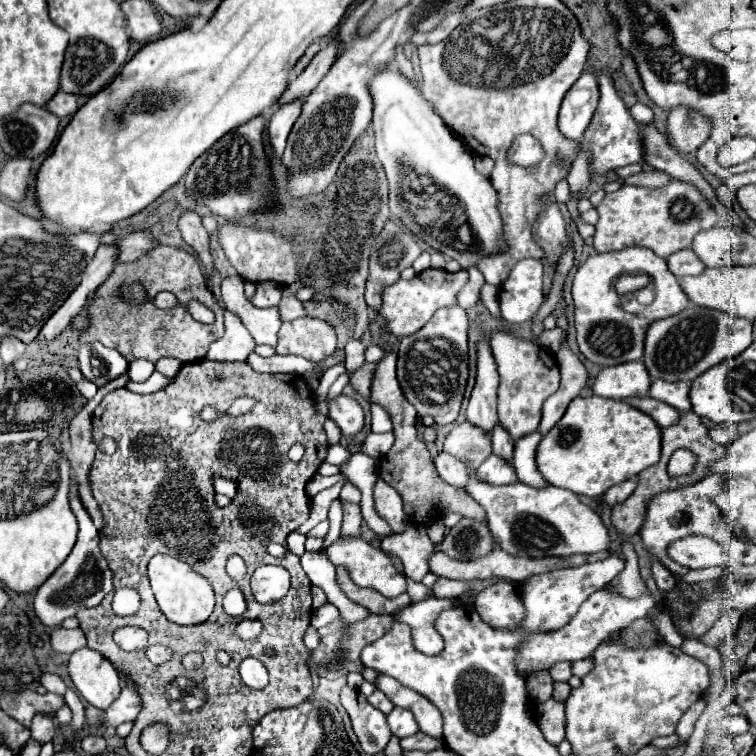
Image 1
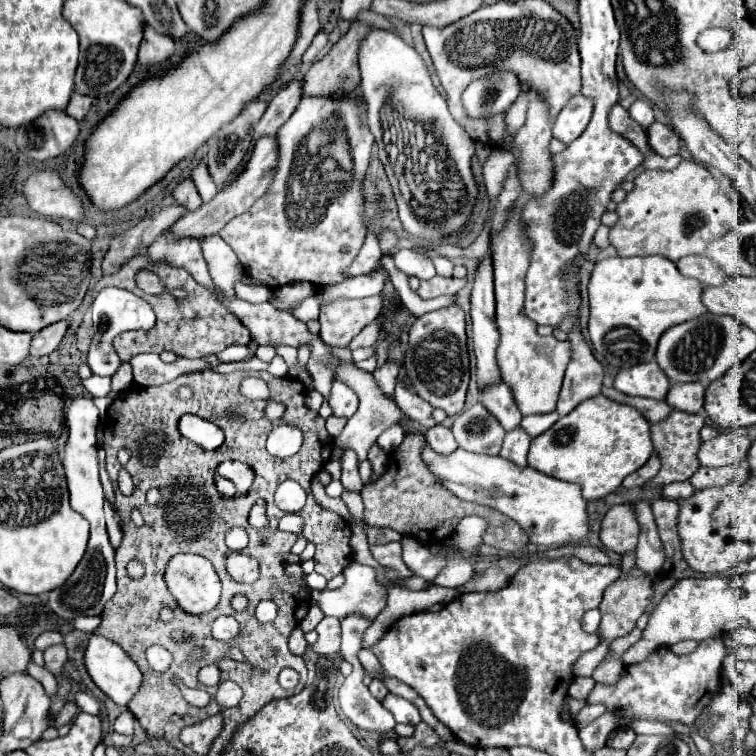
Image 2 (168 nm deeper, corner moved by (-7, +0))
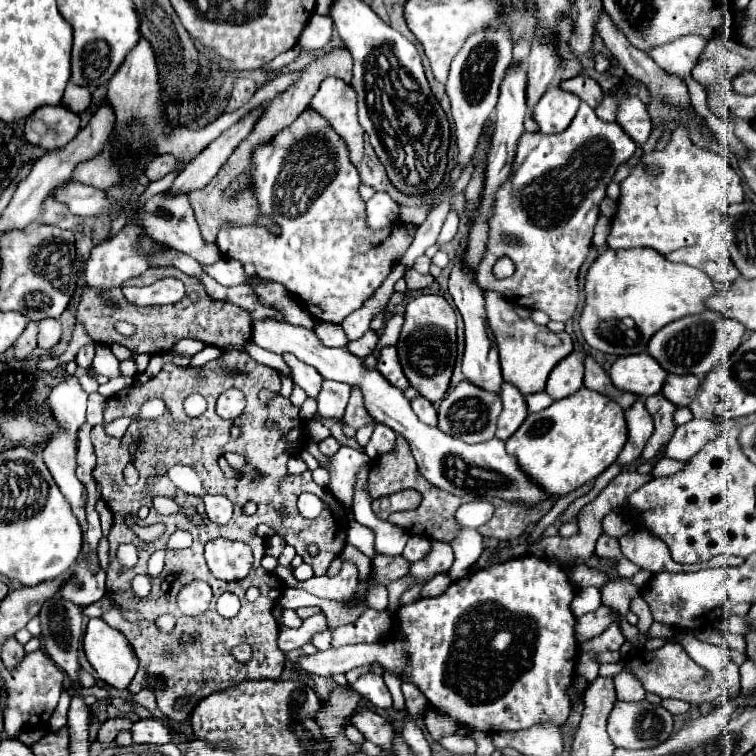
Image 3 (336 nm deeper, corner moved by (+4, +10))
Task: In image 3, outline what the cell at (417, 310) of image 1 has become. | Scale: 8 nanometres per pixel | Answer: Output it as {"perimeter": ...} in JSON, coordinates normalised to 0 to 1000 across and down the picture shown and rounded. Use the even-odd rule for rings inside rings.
{"perimeter":[[[548,354],[540,357],[534,368],[540,373],[540,384],[561,384],[561,381],[566,381],[574,373],[574,365],[571,362],[556,362]]]}

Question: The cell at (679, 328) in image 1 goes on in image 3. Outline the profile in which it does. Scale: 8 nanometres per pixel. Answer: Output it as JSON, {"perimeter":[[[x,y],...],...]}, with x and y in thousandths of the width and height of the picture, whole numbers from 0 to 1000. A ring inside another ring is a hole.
{"perimeter":[[[931,410],[926,415],[897,421],[894,426],[886,426],[876,437],[870,437],[857,455],[857,466],[873,479],[873,484],[878,484],[881,492],[931,497],[979,458],[984,442],[987,434],[979,431],[979,426],[960,421],[952,413]]]}

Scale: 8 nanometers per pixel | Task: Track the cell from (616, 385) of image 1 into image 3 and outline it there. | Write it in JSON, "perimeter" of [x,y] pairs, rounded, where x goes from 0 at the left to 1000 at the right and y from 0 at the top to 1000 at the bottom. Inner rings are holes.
{"perimeter":[[[854,466],[820,471],[804,495],[815,513],[844,521],[849,526],[870,521],[884,497],[884,492]]]}

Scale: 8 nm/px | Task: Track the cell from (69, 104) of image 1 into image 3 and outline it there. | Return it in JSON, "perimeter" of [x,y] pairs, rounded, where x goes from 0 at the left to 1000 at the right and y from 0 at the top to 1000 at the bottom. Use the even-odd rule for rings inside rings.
{"perimeter":[[[90,111],[87,122],[82,127],[82,138],[95,146],[95,148],[108,148],[116,143],[119,138],[119,119],[111,114],[101,114],[101,111]]]}

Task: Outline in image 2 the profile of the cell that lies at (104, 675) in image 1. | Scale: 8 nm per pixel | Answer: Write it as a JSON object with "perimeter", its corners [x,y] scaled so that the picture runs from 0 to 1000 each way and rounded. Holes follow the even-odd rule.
{"perimeter":[[[123,841],[112,862],[112,881],[123,902],[144,921],[152,931],[168,934],[189,905],[184,881],[152,852],[136,841]]]}

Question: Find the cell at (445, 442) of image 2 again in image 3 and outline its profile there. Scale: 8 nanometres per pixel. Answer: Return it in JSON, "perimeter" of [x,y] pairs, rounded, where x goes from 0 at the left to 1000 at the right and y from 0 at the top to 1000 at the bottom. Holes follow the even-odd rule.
{"perimeter":[[[550,526],[550,529],[545,529],[545,542],[550,545],[550,550],[561,558],[561,561],[566,561],[566,563],[577,563],[579,561],[579,545],[574,542],[574,537],[563,529],[563,526]]]}

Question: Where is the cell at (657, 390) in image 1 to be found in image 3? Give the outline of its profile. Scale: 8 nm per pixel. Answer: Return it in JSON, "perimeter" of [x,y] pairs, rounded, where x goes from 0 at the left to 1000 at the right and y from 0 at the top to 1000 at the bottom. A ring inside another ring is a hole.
{"perimeter":[[[884,495],[876,521],[894,537],[910,537],[923,521],[923,513],[926,513],[926,500],[921,500],[918,495],[905,495],[905,497]]]}

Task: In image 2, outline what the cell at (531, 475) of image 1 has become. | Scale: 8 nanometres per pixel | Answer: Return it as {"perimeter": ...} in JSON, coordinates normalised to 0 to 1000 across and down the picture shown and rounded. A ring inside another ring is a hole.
{"perimeter":[[[726,545],[726,548],[708,548],[708,550],[694,550],[689,563],[697,569],[700,577],[713,577],[716,571],[726,569],[734,558],[739,556],[737,545]]]}

